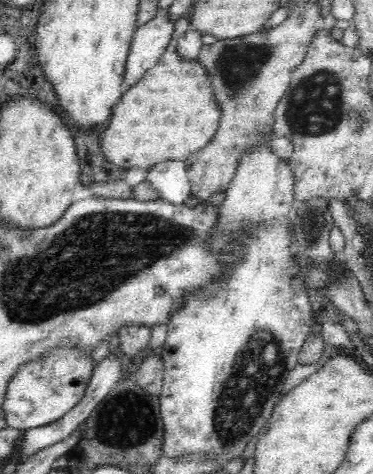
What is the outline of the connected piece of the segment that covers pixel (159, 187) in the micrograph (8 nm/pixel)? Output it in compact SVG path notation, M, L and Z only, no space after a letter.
M166 160L150 166L147 181L162 198L174 206L184 205L192 196L185 161Z

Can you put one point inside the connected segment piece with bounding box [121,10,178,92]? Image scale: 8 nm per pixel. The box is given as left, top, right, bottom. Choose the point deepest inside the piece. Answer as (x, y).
(150, 40)

